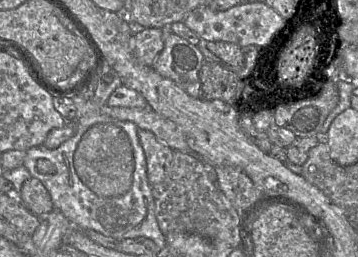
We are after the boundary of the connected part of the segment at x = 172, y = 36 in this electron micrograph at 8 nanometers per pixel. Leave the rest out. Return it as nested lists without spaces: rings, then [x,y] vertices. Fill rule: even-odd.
[[[165,30],[163,50],[151,67],[161,76],[175,82],[188,95],[201,98],[199,70],[204,58],[197,46],[170,30]]]

